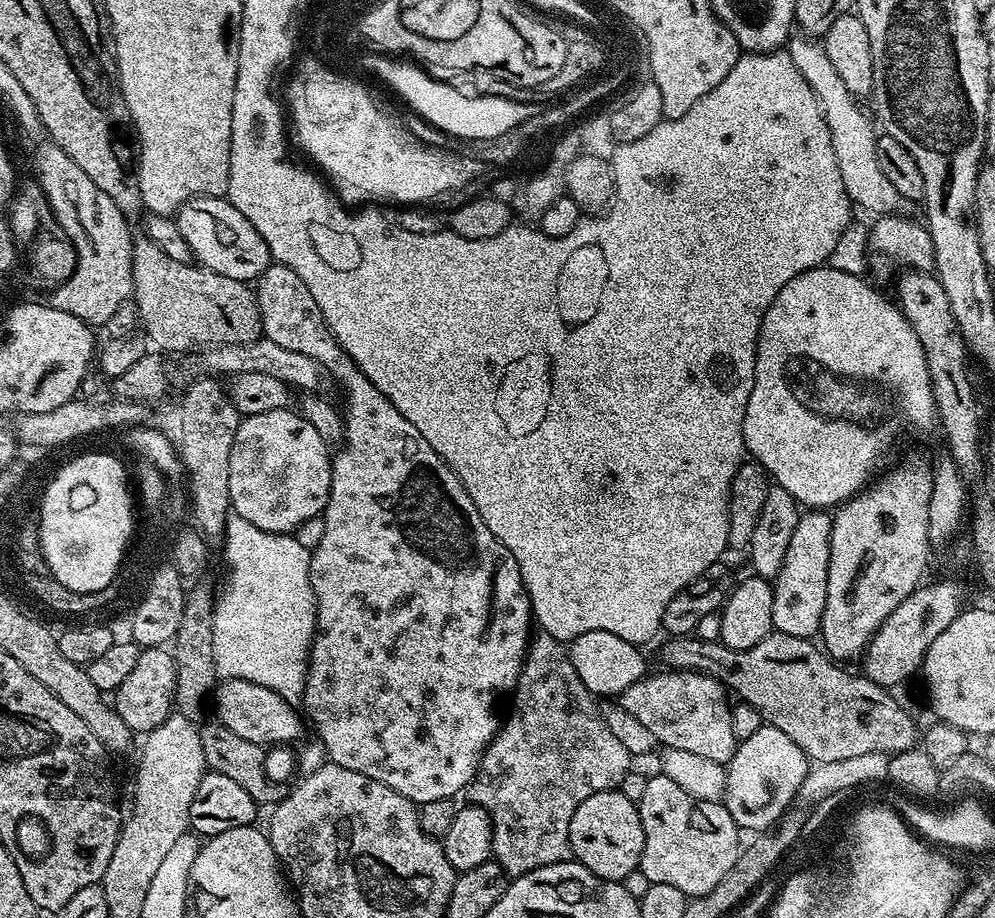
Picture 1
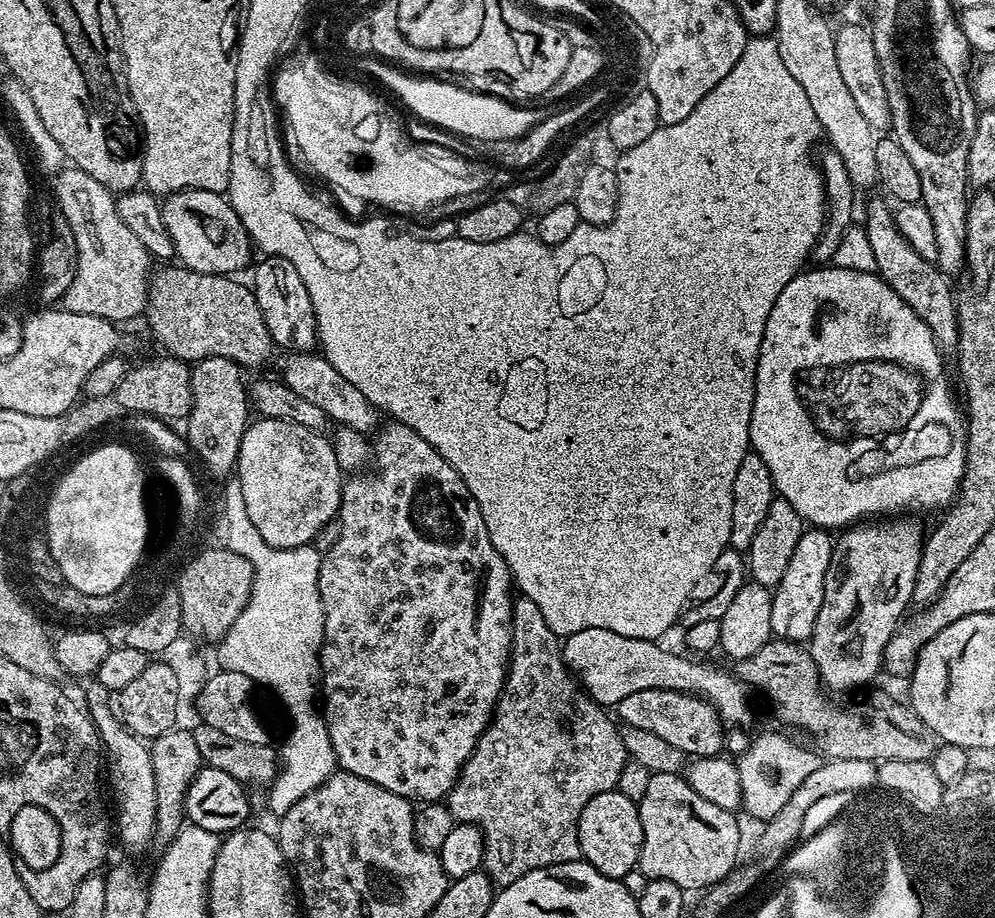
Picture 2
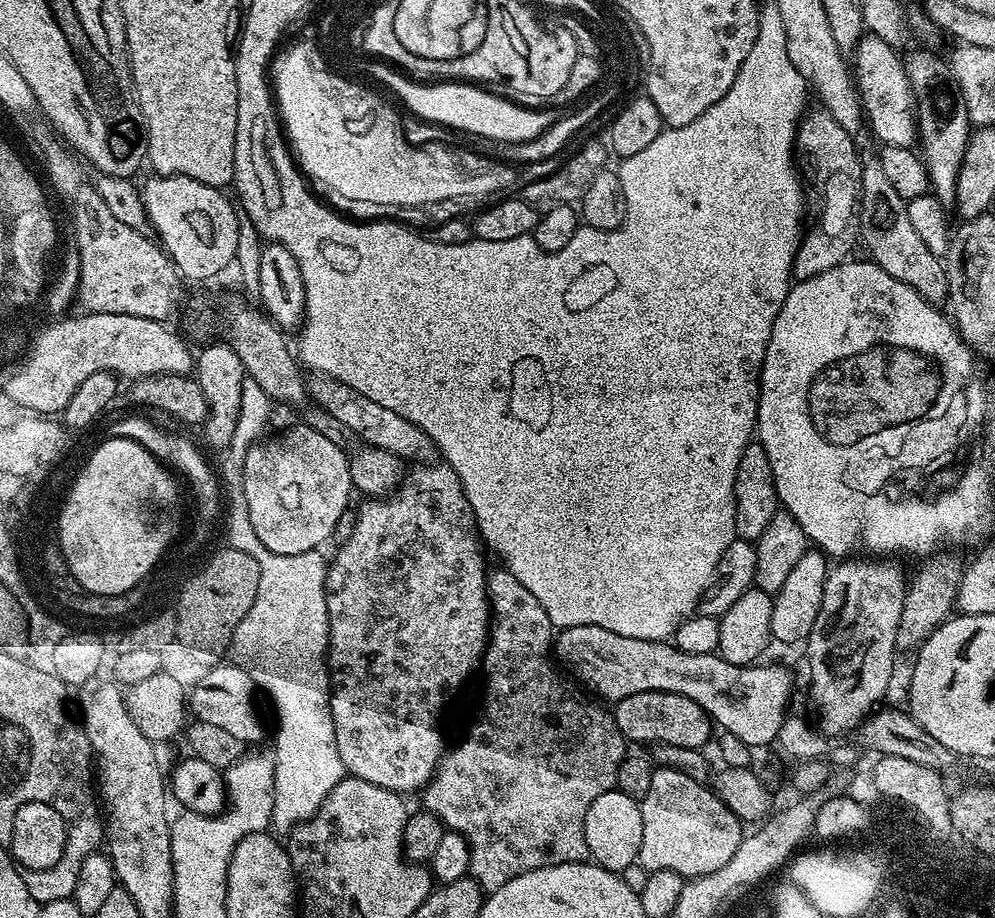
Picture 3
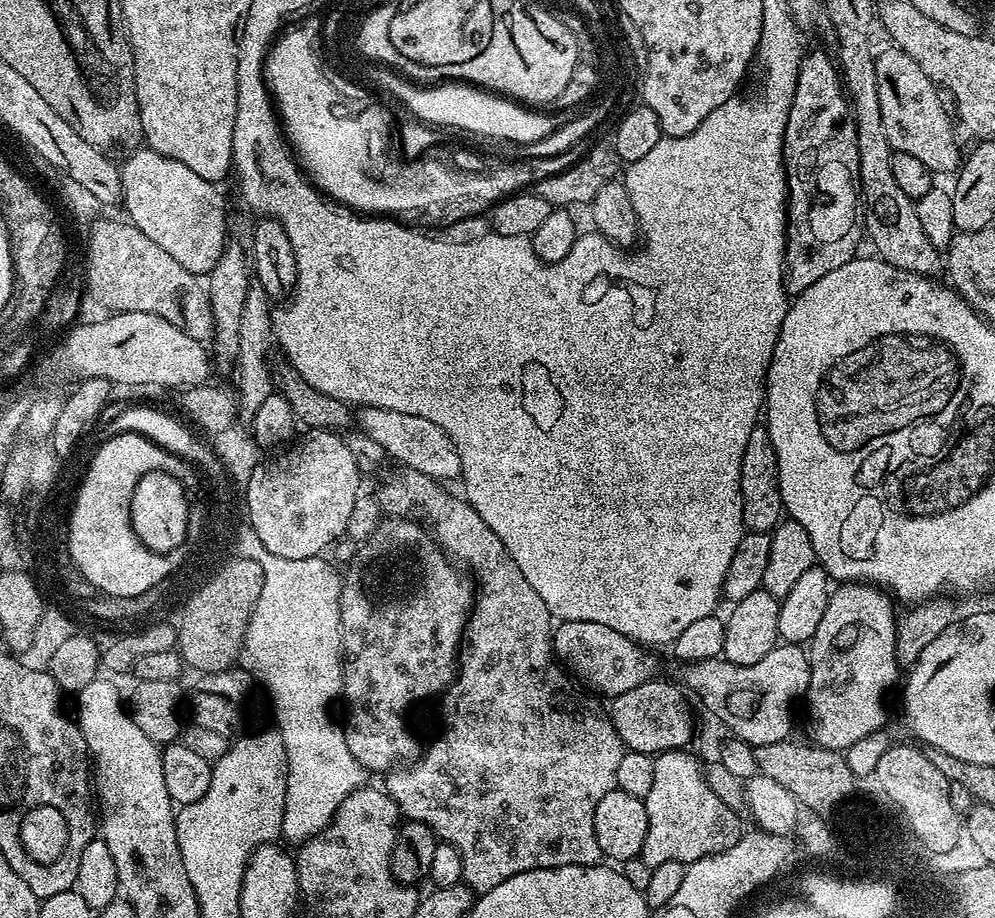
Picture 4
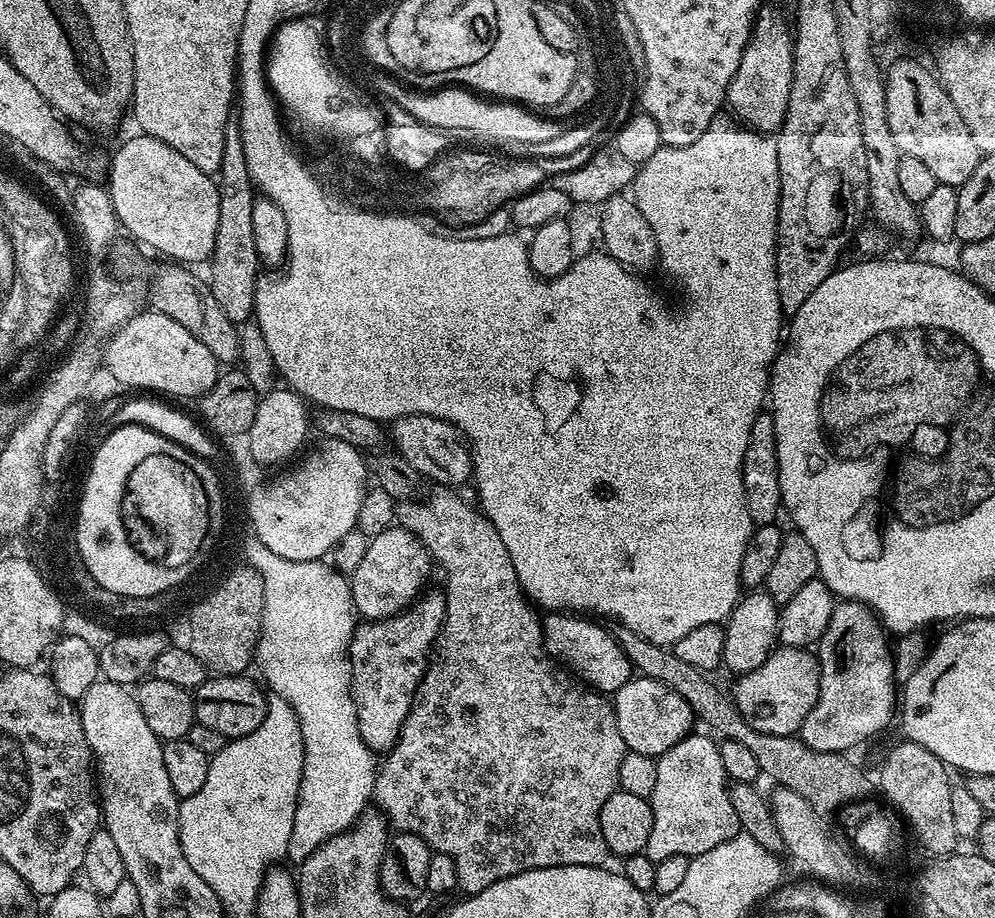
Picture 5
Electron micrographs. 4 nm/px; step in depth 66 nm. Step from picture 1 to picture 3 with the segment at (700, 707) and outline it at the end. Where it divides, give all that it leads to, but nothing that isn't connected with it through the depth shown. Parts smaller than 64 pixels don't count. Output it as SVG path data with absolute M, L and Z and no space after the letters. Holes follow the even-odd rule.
M650 692L631 694L629 697L615 701L614 715L618 730L625 741L636 744L669 744L670 746L686 746L687 748L705 747L704 743L714 736L714 724L707 713L691 701L690 698L670 692Z

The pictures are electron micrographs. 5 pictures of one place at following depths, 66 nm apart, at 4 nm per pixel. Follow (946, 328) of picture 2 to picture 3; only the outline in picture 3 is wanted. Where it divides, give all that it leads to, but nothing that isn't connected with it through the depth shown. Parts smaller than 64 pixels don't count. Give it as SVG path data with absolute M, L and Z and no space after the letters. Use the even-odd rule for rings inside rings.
M865 155L862 160L862 182L860 183L860 218L859 239L862 241L872 263L882 266L886 274L906 282L922 298L933 302L944 302L948 299L948 269L941 257L930 254L930 246L922 242L922 234L914 230L910 222L908 205L894 190L894 186L882 171L879 155Z

